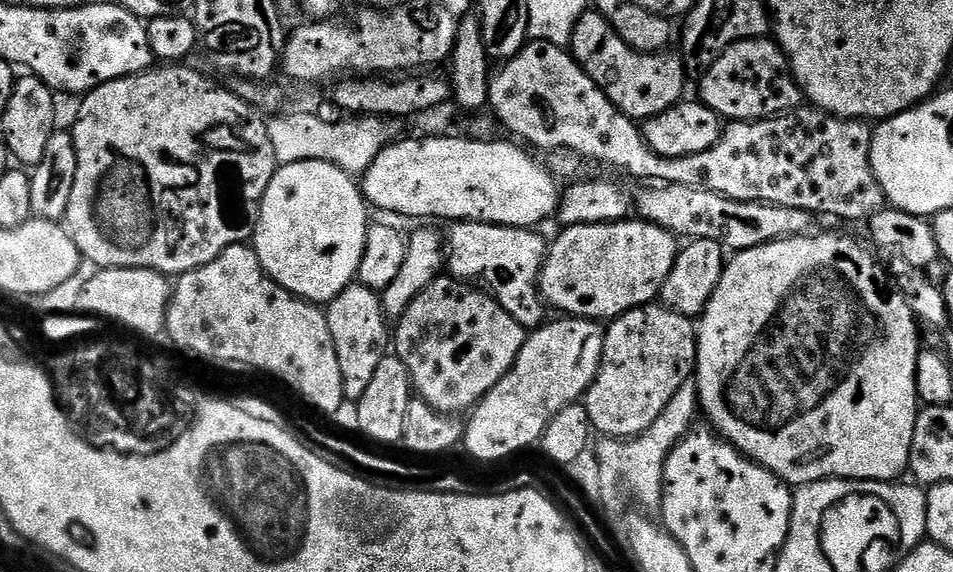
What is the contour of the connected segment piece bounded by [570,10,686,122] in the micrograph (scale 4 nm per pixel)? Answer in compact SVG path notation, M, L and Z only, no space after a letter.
M588 10L580 17L573 30L570 51L584 67L584 73L606 94L606 98L610 98L617 110L632 120L649 120L651 116L662 114L662 110L670 110L670 106L685 99L686 69L679 55L635 52L612 29L608 19L595 10Z

